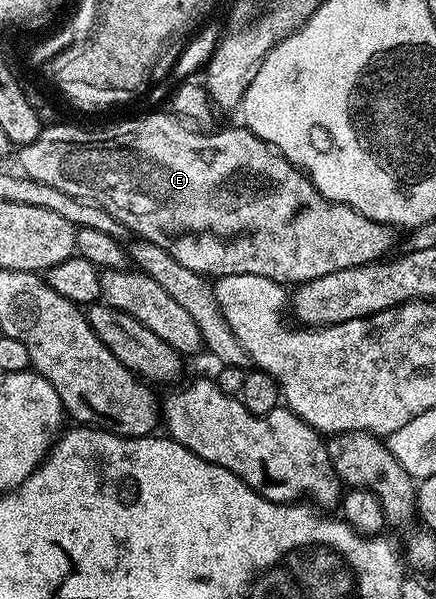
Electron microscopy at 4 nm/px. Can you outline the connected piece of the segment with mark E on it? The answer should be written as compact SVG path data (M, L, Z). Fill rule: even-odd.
M156 111L153 115L140 115L137 119L124 119L121 123L112 123L109 127L102 128L101 131L87 131L84 127L71 127L68 121L63 121L54 127L44 127L34 142L19 148L19 170L29 175L34 181L46 181L46 185L54 185L54 189L62 189L62 193L70 193L70 197L88 199L91 203L102 205L106 213L118 217L118 221L128 226L133 236L157 243L162 249L166 249L166 253L170 253L170 257L174 257L174 261L182 261L186 269L194 269L205 277L250 273L258 277L270 277L270 281L278 281L285 285L299 285L309 283L318 277L326 277L326 273L361 267L367 263L383 260L389 254L387 251L395 245L396 235L398 235L397 228L389 227L386 223L370 221L362 217L362 213L350 209L346 204L332 203L326 197L322 197L322 193L316 191L315 185L299 167L295 167L286 156L275 151L269 143L259 139L247 127L237 125L237 127L224 127L221 131L193 129L175 114L167 114L163 115L162 112Z

